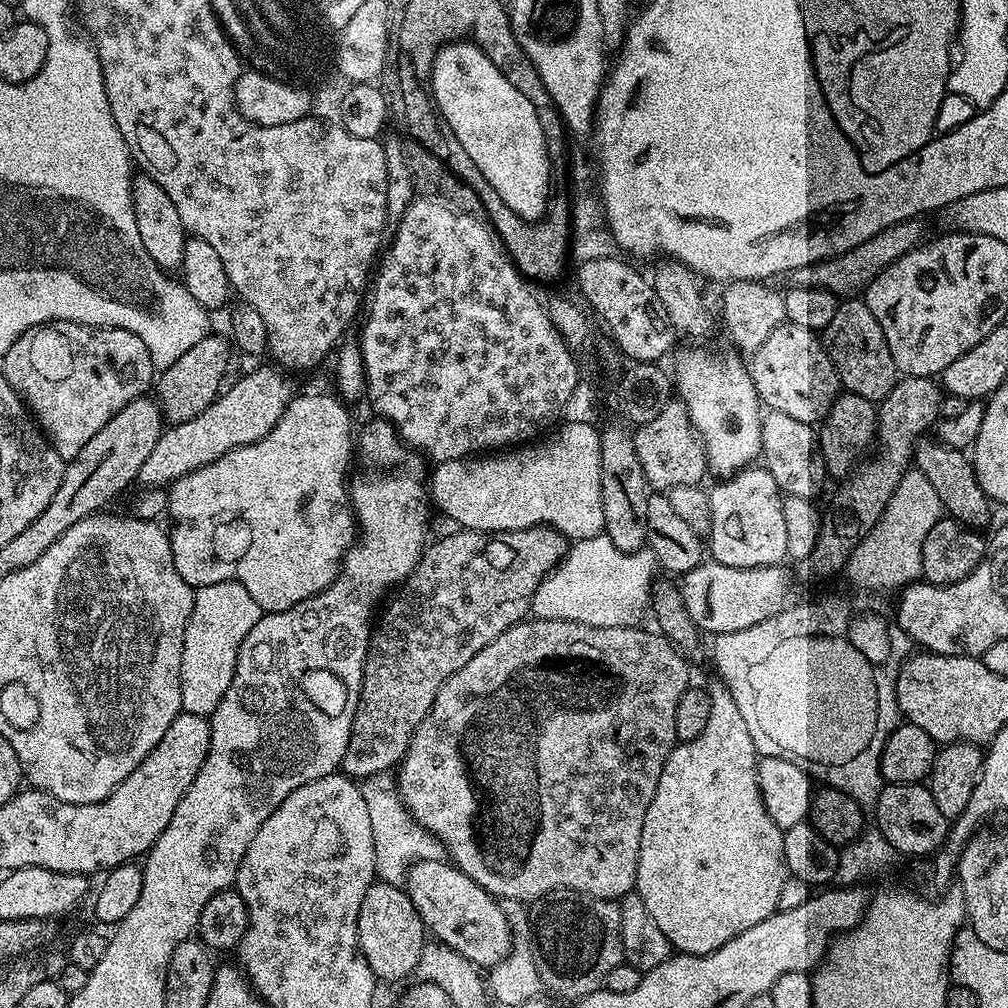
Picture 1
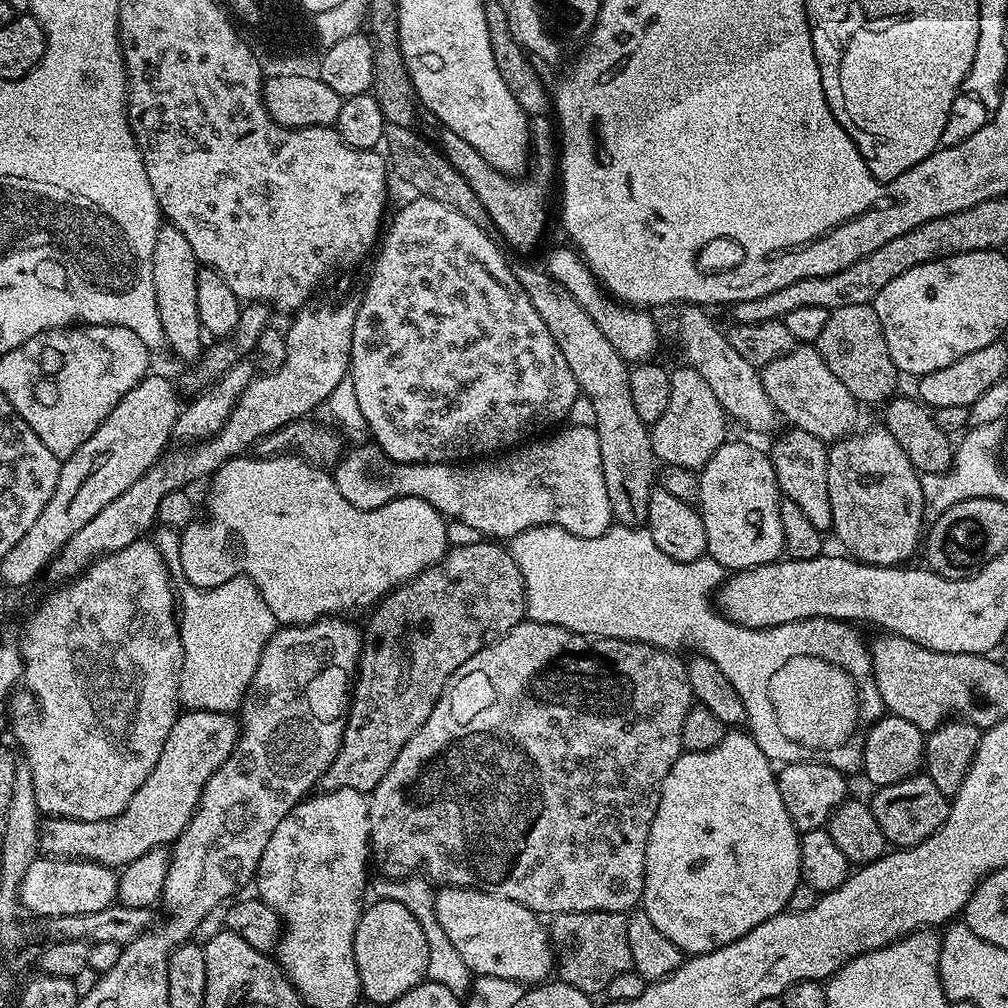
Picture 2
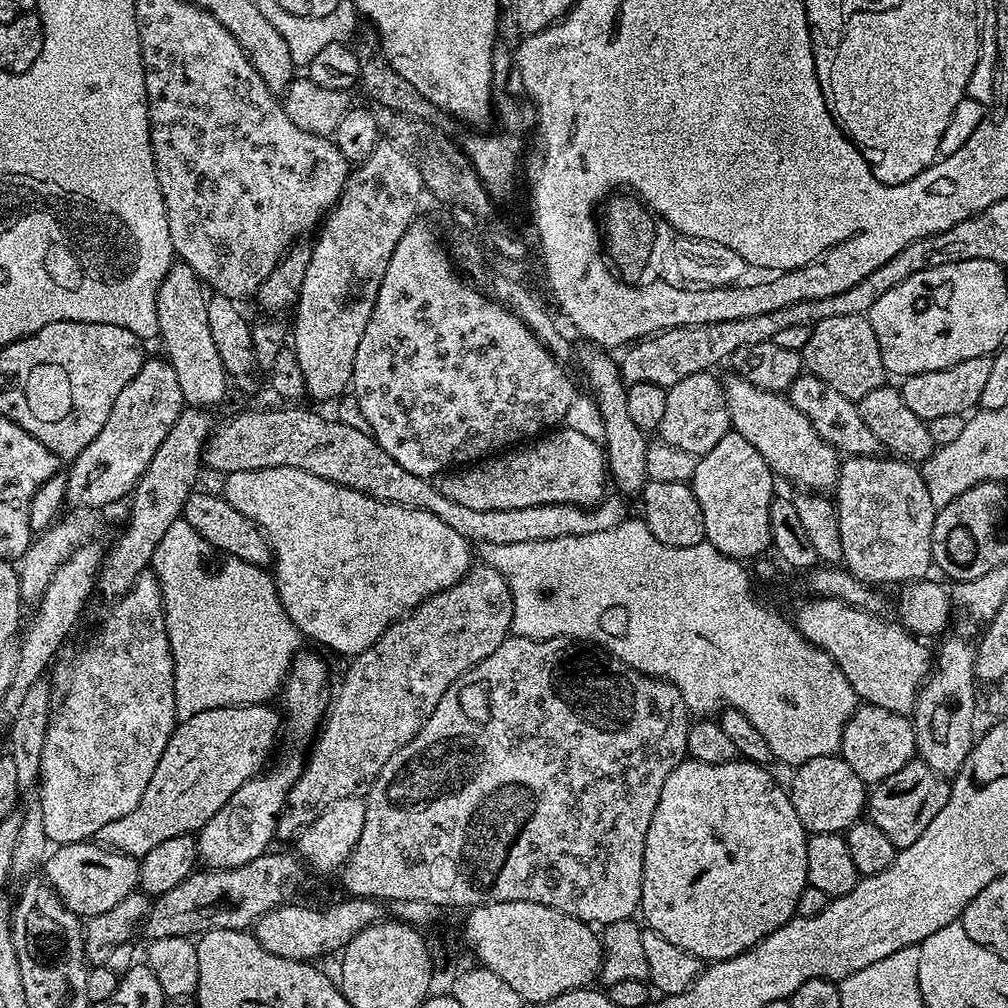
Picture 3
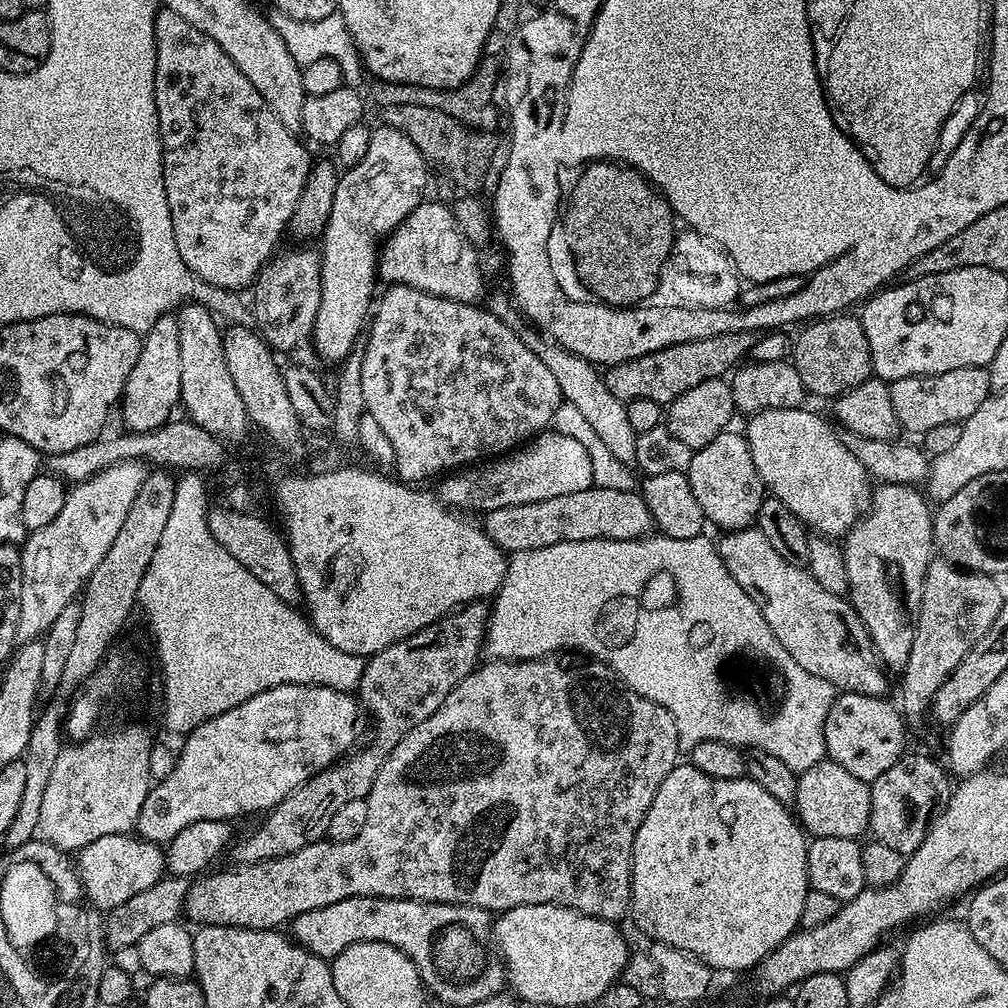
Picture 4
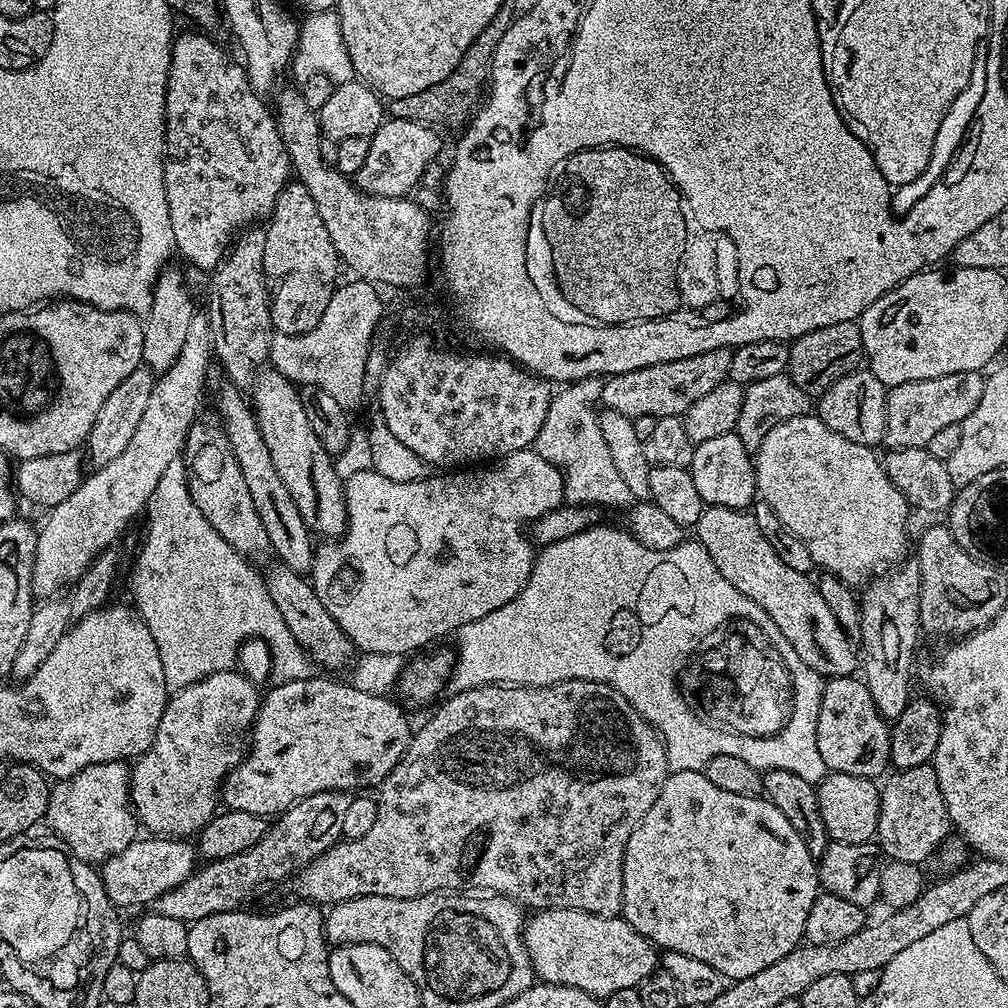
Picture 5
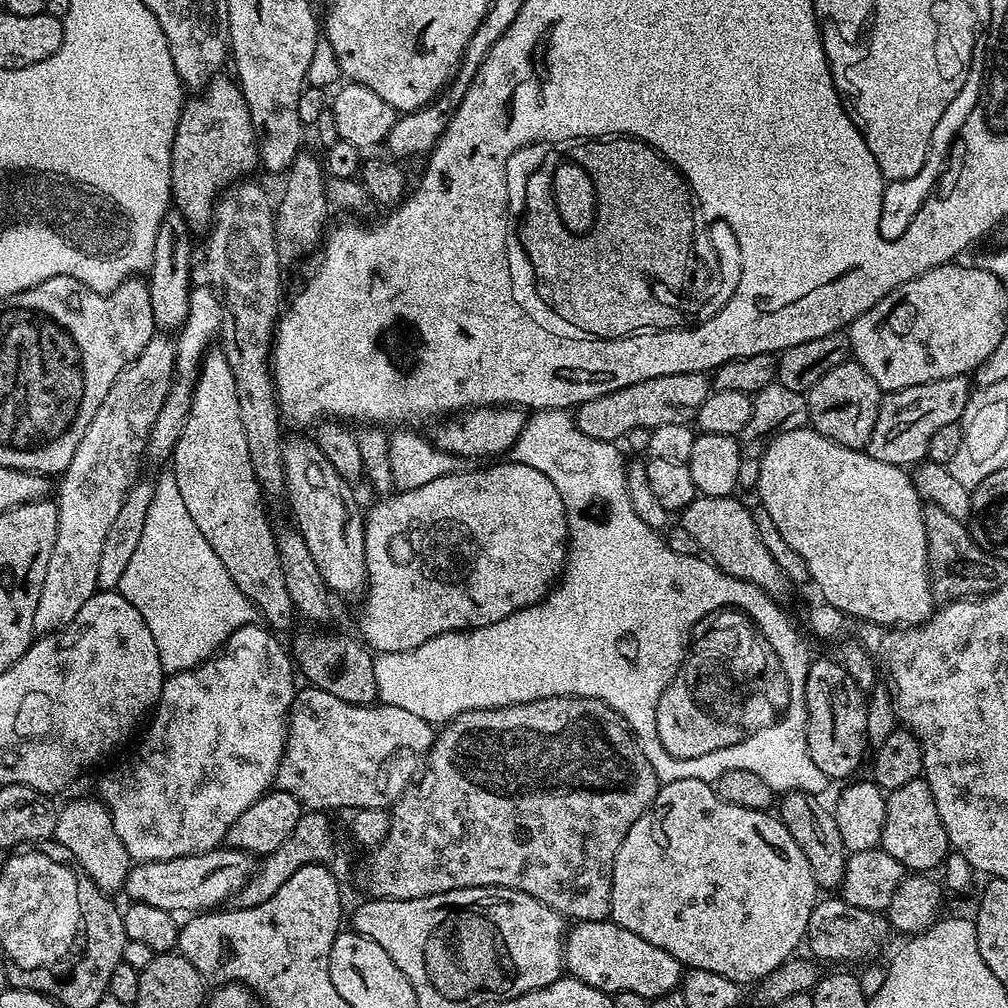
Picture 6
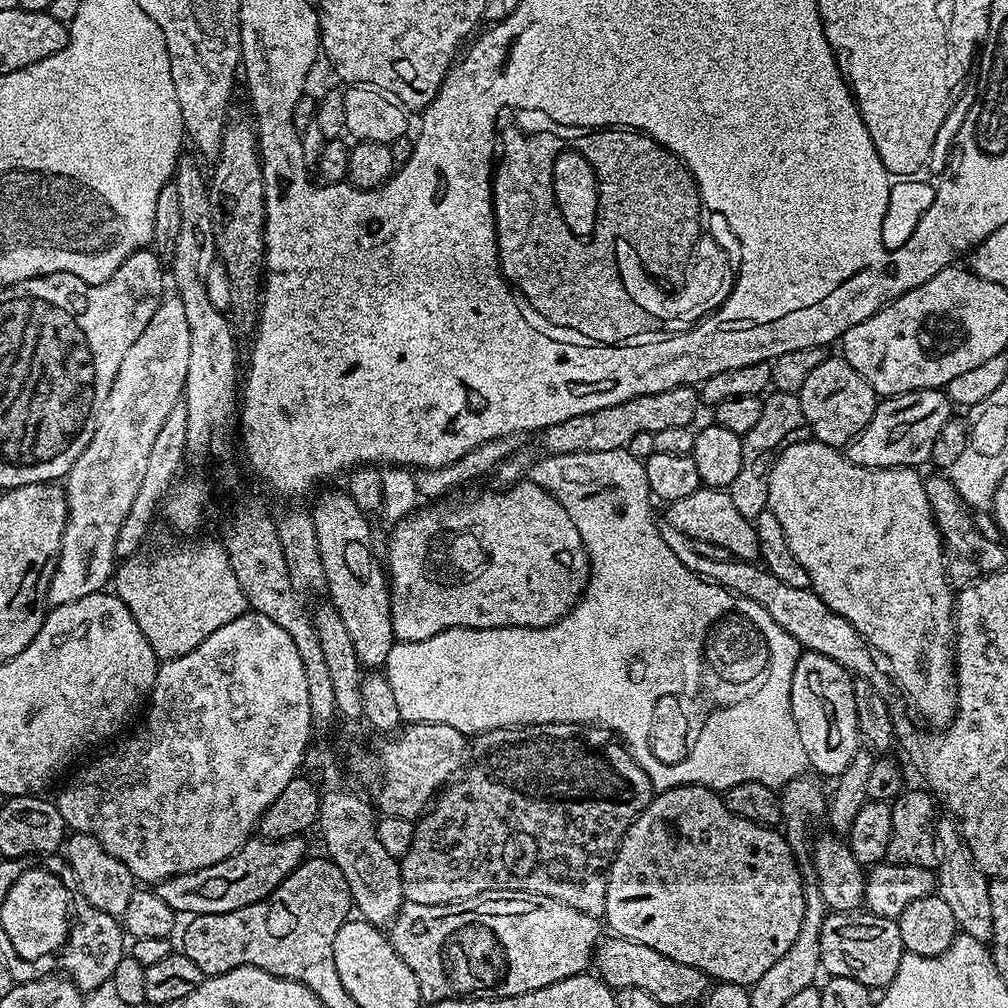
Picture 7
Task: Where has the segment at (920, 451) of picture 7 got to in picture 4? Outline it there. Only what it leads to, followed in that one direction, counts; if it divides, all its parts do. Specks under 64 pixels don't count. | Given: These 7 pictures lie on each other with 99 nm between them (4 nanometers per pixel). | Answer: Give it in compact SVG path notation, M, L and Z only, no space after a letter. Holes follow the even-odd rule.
M962 366L962 370L946 370L942 374L930 374L929 376L911 376L910 378L898 378L888 384L890 390L890 402L894 402L894 414L898 414L898 422L905 433L916 432L922 434L931 430L934 426L943 426L946 422L963 424L986 402L986 398L992 395L990 386L990 374L987 367Z

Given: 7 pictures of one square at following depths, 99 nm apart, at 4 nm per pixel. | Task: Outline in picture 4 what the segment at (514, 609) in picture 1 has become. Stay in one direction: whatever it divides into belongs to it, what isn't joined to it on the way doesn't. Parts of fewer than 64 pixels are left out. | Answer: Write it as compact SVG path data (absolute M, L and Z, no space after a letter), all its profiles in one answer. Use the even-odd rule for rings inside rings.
M487 603L463 605L443 616L436 624L426 626L405 640L386 646L386 650L367 657L358 700L363 711L367 715L369 712L376 723L372 744L337 760L298 786L298 790L294 790L261 819L265 820L261 822L260 829L250 833L245 844L237 843L231 849L231 859L237 864L253 864L319 844L329 835L329 824L337 810L344 808L346 802L367 800L374 778L378 778L378 770L394 746L398 746L400 739L410 734L414 726L426 722L426 718L430 718L430 714L446 702L446 694L450 694L450 690L454 690L454 686L458 686L458 682L462 682L462 678L470 675L481 663L480 652L482 656L486 648L489 615Z

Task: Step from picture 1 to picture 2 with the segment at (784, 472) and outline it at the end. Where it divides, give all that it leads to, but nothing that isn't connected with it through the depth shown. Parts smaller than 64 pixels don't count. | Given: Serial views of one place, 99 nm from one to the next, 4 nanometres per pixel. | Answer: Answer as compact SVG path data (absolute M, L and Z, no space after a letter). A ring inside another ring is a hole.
M789 427L770 447L772 465L776 471L776 484L783 499L796 503L806 519L822 534L832 527L830 490L826 486L829 445L805 430Z

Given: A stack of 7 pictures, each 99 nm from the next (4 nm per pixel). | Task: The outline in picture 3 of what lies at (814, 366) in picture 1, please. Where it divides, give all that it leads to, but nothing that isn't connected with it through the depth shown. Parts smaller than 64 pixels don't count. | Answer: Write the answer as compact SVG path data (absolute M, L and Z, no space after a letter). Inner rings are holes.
M811 374L801 375L786 393L791 404L802 411L814 426L815 432L844 456L874 456L882 448L878 438L862 420L859 405Z

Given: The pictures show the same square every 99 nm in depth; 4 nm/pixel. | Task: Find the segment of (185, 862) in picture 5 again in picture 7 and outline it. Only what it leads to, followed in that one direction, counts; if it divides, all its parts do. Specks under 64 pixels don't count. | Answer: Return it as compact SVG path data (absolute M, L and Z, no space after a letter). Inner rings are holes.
M291 836L285 840L250 838L230 858L214 862L214 866L159 881L154 891L177 914L226 914L266 899L299 864L304 863L309 855L306 841L304 836Z

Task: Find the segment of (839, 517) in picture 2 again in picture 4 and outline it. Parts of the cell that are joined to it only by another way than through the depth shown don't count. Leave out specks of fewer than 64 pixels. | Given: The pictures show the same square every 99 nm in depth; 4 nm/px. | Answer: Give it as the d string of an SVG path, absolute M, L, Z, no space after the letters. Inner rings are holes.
M877 483L871 489L870 503L866 511L842 540L848 579L847 599L858 618L862 618L877 656L889 669L902 670L910 658L910 646L914 642L916 619L922 602L922 586L926 582L926 570L934 559L934 512L931 507L928 509L927 503L929 504L929 501L919 487L910 484Z

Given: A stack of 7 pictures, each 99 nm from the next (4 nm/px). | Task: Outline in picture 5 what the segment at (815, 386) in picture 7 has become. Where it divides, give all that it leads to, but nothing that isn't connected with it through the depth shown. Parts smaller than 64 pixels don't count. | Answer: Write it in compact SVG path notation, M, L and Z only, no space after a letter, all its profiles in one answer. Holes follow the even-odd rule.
M857 370L838 378L825 392L818 396L818 415L830 430L842 434L842 438L850 438L850 442L858 442L869 446L884 444L886 434L886 406L888 405L888 389L874 374L867 370Z

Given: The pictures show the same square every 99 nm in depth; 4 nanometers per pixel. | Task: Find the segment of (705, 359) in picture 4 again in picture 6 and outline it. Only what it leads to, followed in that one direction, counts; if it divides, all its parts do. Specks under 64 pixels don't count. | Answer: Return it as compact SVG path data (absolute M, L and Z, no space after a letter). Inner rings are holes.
M705 373L666 374L662 378L646 378L646 382L634 382L622 390L602 394L579 409L578 420L590 438L620 442L634 426L657 428L675 424L691 425L696 419L702 402L706 402L710 391L710 380Z

